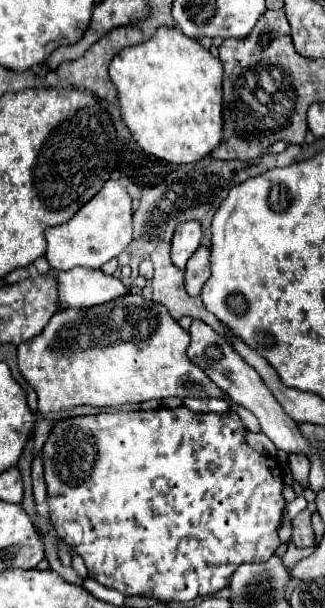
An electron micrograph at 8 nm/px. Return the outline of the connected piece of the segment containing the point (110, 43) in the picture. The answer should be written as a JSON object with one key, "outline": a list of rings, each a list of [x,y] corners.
{"outline":[[[125,25],[125,27],[117,27],[113,31],[109,31],[107,35],[103,35],[95,45],[89,47],[89,51],[85,53],[85,57],[77,59],[77,61],[67,61],[67,63],[61,63],[59,69],[57,69],[57,75],[61,79],[67,79],[69,85],[73,87],[81,87],[81,89],[89,89],[93,91],[95,95],[99,95],[101,99],[107,99],[111,103],[117,101],[117,91],[115,91],[115,83],[111,83],[111,77],[109,77],[109,63],[111,59],[125,47],[131,47],[131,45],[139,45],[143,41],[143,33],[141,29],[133,27],[133,25]]]}

